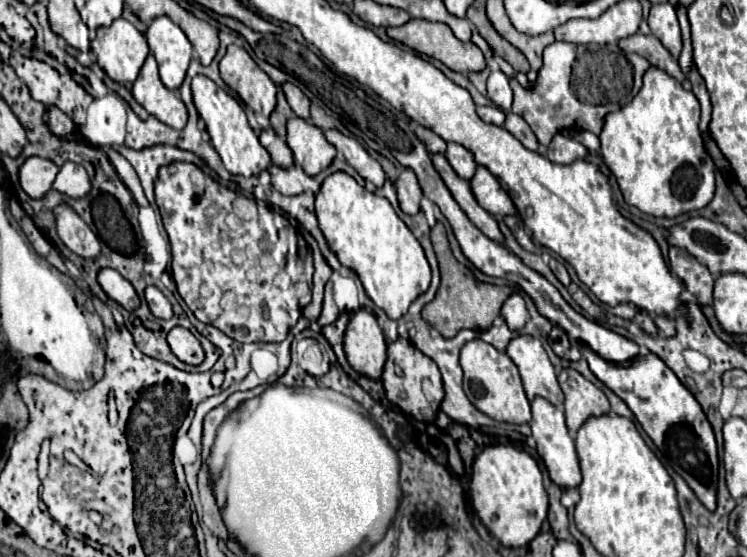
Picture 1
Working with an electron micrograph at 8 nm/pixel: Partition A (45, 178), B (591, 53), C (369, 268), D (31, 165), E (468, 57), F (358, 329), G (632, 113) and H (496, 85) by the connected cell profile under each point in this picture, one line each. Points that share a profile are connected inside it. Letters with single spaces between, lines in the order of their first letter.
A D
B
C
E
F
G
H

